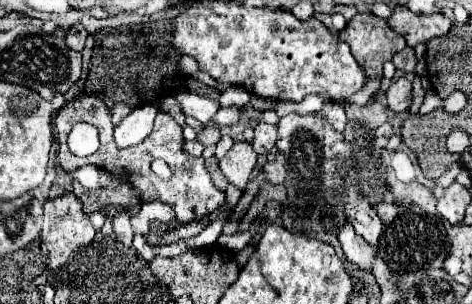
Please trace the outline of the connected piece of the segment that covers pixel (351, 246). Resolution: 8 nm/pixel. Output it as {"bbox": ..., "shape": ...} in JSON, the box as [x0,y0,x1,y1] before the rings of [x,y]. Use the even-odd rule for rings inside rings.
{"bbox":[338,221,374,269],"shape":[[[346,221],[338,233],[338,241],[344,249],[344,255],[348,257],[348,261],[356,263],[362,269],[370,269],[372,261],[374,261],[374,249],[360,237],[356,235],[354,227],[350,221]]]}

